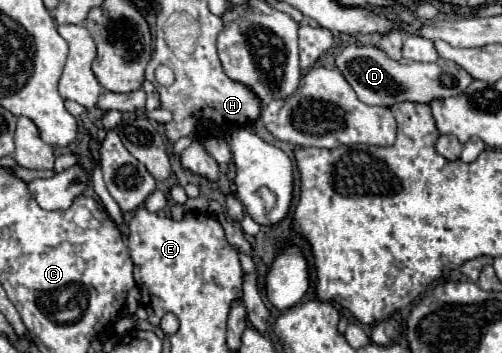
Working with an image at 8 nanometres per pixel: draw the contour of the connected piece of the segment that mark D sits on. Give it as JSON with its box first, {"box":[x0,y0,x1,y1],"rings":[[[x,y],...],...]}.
{"box":[335,44,473,106],"rings":[[[359,44],[345,46],[335,62],[341,74],[355,90],[357,98],[365,104],[375,104],[375,106],[391,106],[395,102],[405,102],[405,100],[429,104],[435,98],[459,96],[473,82],[473,76],[469,76],[469,72],[465,72],[459,64],[453,64],[451,60],[439,58],[433,64],[405,62],[405,60],[397,62],[387,58],[381,50],[373,46],[359,46]]]}

